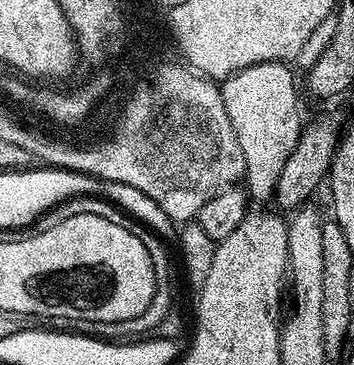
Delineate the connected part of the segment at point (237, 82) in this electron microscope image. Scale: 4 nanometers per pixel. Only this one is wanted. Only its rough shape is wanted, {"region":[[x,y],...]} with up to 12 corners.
{"region":[[262,62],[219,85],[253,205],[300,137],[296,80]]}

